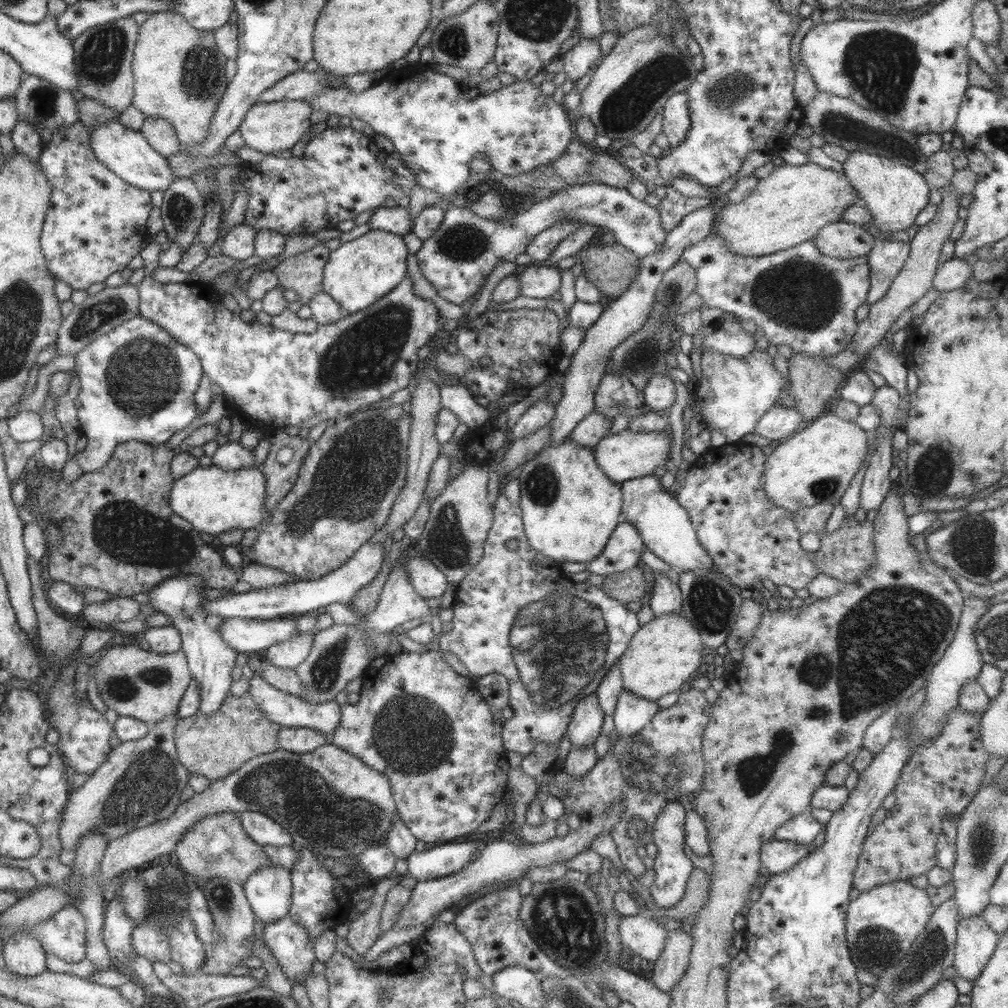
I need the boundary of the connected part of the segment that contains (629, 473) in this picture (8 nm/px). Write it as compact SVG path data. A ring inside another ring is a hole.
M668 428L642 433L624 429L619 433L605 435L592 451L593 458L599 469L603 470L603 474L615 483L622 483L641 476L653 475L657 467L663 465L669 467L667 464L669 448L671 448L671 436Z

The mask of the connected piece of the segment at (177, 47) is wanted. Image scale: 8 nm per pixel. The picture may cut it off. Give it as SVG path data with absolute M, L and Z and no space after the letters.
M173 11L148 13L140 25L134 46L132 73L134 93L131 106L135 107L145 119L163 118L171 124L182 148L202 144L207 136L207 127L227 86L225 79L226 58L217 50L212 31L193 28L180 14Z

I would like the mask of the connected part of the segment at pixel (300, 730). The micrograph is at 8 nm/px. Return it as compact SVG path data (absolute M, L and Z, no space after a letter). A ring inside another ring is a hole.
M280 727L277 733L278 748L303 754L329 742L322 732L305 727Z

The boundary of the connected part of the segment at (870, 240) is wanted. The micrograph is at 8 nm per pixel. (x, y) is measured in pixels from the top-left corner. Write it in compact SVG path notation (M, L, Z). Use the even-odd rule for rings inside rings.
M839 220L820 228L810 241L821 255L831 256L834 260L856 260L865 258L875 242L875 234L865 227Z

